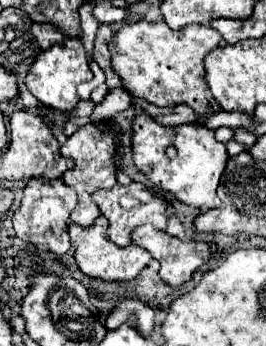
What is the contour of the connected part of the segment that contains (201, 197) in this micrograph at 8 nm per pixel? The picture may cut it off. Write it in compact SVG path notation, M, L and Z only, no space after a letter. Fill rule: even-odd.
M138 112L134 118L134 136L132 136L132 154L134 164L146 174L146 178L156 184L160 190L174 194L186 206L194 208L218 208L220 198L216 196L216 188L222 176L222 170L228 162L228 154L222 142L214 138L214 132L198 126L198 124L184 124L176 128L160 126L150 114ZM168 144L174 144L178 154L176 158L166 158Z

